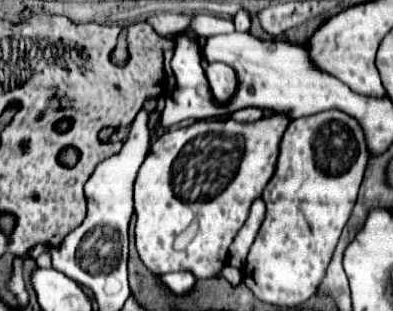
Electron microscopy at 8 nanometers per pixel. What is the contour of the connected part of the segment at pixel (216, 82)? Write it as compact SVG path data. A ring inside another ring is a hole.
M207 64L205 68L205 74L207 74L207 80L209 80L209 88L213 92L213 98L223 104L227 102L235 90L237 90L237 78L235 78L235 72L233 68L229 68L227 64Z

